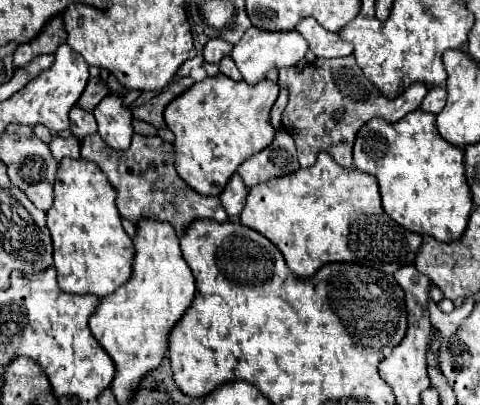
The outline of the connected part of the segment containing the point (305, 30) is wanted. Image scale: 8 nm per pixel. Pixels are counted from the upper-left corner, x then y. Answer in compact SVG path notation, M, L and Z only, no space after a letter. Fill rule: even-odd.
M313 17L301 19L297 31L307 39L315 57L345 57L353 53L353 45L349 41L343 41L337 33L323 29Z

